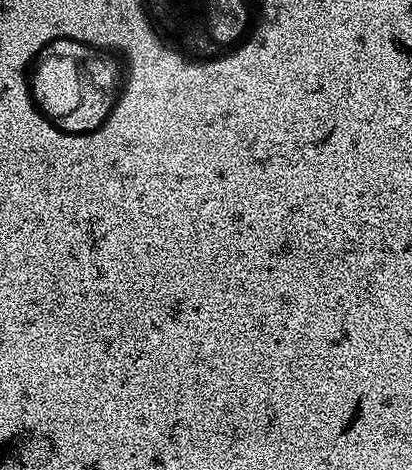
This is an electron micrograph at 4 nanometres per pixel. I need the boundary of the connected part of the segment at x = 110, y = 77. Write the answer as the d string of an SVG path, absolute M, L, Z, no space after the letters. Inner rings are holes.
M74 36L74 37L72 37L72 38L64 38L64 39L60 42L60 44L61 44L61 48L62 48L62 60L56 61L55 64L54 64L54 51L56 50L56 42L55 42L54 40L46 40L46 44L38 44L38 48L34 48L34 56L30 56L30 60L26 60L26 64L22 64L22 84L26 84L26 100L30 100L30 108L34 108L34 112L38 112L38 116L42 116L42 124L50 124L50 128L54 128L54 132L67 132L67 130L68 130L67 125L70 125L70 126L78 126L78 125L81 125L81 124L78 124L78 123L80 123L81 120L82 120L81 114L78 113L78 112L74 112L74 111L77 110L77 108L79 108L79 110L82 111L82 112L98 112L98 111L101 110L102 104L106 104L105 106L113 105L114 101L118 99L118 96L126 96L126 92L124 91L123 88L120 87L120 76L119 76L119 72L120 72L120 60L119 60L118 52L117 52L116 50L114 50L114 44L101 44L101 45L99 46L99 48L94 48L94 40L86 40L85 42L83 42L83 44L82 44L81 46L78 46L78 36ZM54 72L55 72L56 75L62 76L62 77L60 77L59 80L58 80L58 88L54 88ZM77 80L78 80L78 84L79 84L80 87L82 87L82 88L86 88L86 87L87 87L87 88L86 88L86 92L87 92L87 94L90 95L90 96L96 95L97 92L98 92L98 87L100 87L101 84L102 84L102 89L100 89L99 92L98 92L98 100L99 100L99 101L98 101L98 100L82 100L82 101L79 102L79 104L77 104L77 102L74 101L74 92L73 92L72 89L70 89L70 87L72 87L73 84L77 82ZM54 100L62 100L62 112L63 112L64 115L66 115L66 120L67 120L67 122L65 121L65 123L66 123L67 125L64 123L64 121L61 120L60 117L58 117L56 114L54 114Z

